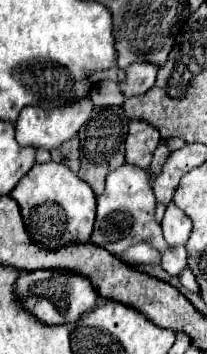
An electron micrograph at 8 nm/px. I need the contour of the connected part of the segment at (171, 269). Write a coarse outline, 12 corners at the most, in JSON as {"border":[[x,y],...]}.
{"border":[[174,246],[162,252],[164,270],[178,276],[188,268],[184,246]]}

